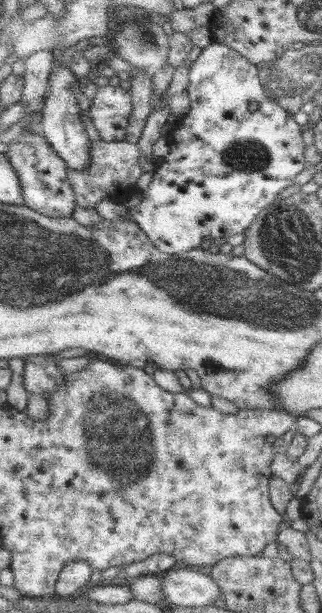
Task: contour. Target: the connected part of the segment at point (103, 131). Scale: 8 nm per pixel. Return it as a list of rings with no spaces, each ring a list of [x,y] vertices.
[[[106,85],[96,90],[88,115],[102,141],[122,141],[130,117],[129,91]]]

